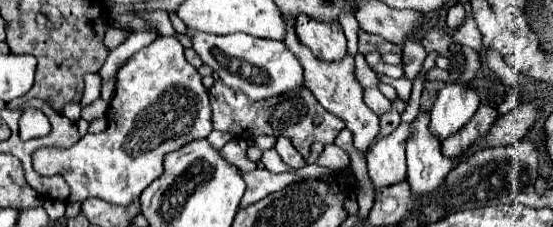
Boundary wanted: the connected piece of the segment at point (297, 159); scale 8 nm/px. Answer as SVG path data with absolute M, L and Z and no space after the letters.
M279 138L275 150L279 152L279 156L283 158L283 162L285 162L287 166L291 166L291 168L295 168L295 170L307 166L307 160L289 144L289 138Z

